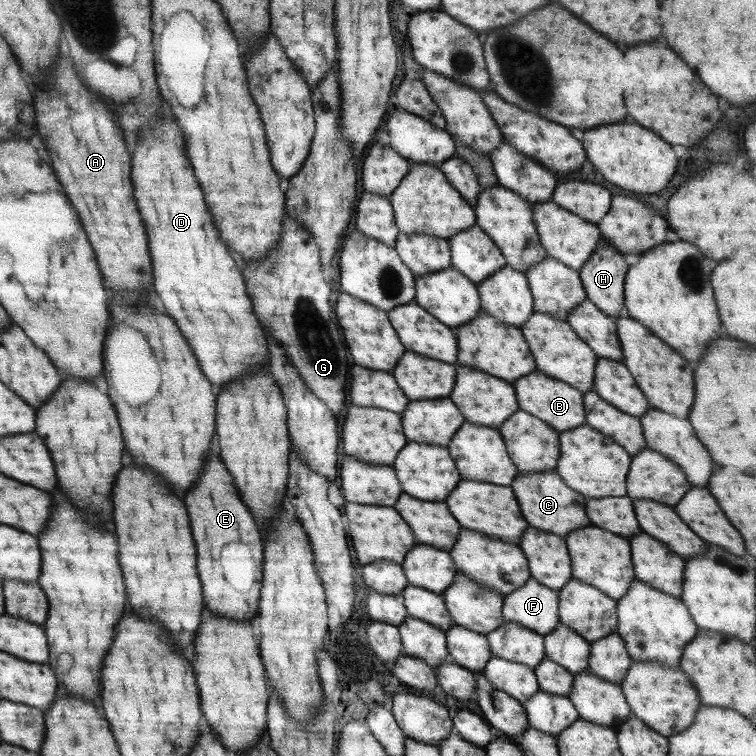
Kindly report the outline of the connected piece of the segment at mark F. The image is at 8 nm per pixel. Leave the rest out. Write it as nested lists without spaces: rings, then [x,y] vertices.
[[[530,578],[521,588],[503,597],[500,613],[504,622],[520,624],[543,637],[559,624],[558,591]]]

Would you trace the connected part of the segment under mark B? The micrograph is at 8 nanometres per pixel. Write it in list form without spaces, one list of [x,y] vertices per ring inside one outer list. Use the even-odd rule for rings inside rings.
[[[538,371],[515,380],[515,384],[512,386],[515,396],[517,396],[519,410],[541,420],[558,434],[585,425],[583,396],[575,391],[575,388],[571,388],[560,380],[551,379]]]

